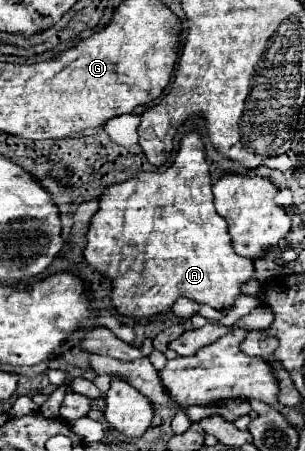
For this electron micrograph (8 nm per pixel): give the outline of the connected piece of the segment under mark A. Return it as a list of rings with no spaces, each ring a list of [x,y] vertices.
[[[198,130],[182,136],[176,160],[164,172],[140,170],[124,182],[106,186],[100,196],[100,208],[90,220],[86,240],[84,260],[112,280],[112,302],[122,322],[148,320],[158,312],[166,312],[178,296],[188,296],[200,304],[224,310],[234,304],[234,298],[240,294],[240,284],[254,276],[252,260],[234,252],[226,220],[214,208],[210,164],[206,162],[204,142]]]

